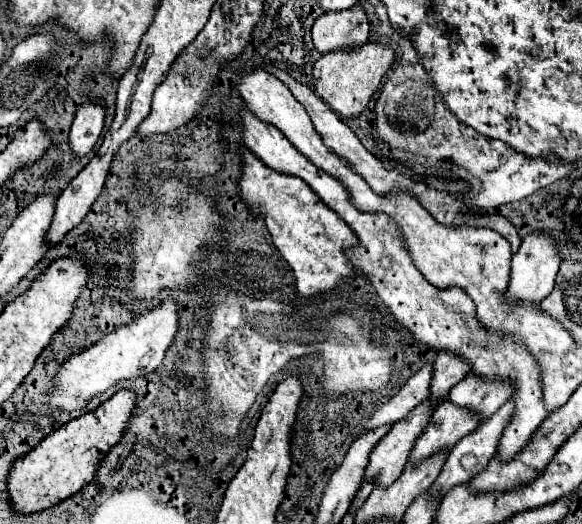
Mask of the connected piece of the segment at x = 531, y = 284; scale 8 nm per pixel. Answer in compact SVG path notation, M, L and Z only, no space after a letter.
M531 232L523 238L521 248L513 256L513 266L511 266L511 282L507 288L505 298L509 302L535 302L541 304L541 300L551 292L551 286L555 284L555 276L559 272L559 252L555 246L555 240L547 232Z

